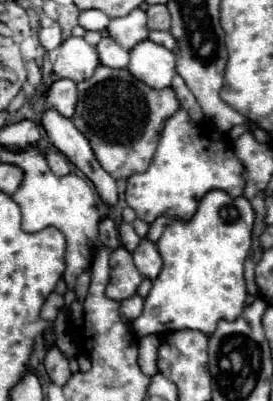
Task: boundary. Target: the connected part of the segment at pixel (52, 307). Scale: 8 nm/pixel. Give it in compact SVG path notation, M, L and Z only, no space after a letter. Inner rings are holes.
M51 292L47 296L43 308L41 308L41 318L47 320L47 322L53 322L57 318L57 314L59 314L61 308L63 308L63 296L57 294L57 292Z

